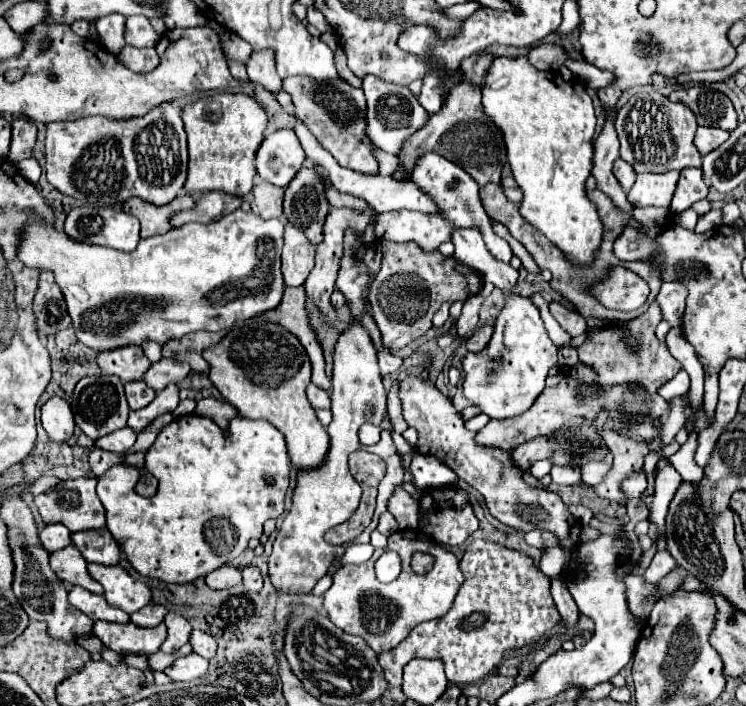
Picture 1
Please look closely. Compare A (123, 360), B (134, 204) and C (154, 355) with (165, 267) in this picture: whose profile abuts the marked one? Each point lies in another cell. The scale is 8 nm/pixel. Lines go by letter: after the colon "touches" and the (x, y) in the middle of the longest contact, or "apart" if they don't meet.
A: touches (120, 347)
B: touches (157, 234)
C: touches (152, 340)

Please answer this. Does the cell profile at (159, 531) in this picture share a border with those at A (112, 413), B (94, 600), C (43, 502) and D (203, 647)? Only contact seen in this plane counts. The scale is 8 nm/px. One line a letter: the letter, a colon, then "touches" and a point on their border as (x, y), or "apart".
A: apart
B: apart
C: touches (101, 502)
D: apart

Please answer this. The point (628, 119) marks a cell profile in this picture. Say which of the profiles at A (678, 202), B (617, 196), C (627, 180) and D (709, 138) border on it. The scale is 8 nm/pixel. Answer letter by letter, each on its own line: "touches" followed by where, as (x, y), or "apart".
A: touches (690, 167)
B: touches (617, 135)
C: touches (628, 164)
D: touches (695, 144)

